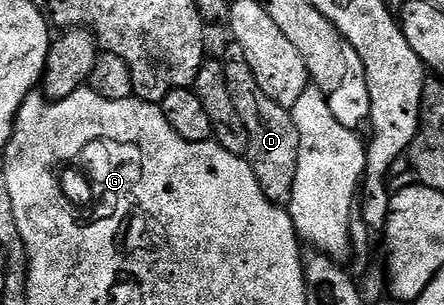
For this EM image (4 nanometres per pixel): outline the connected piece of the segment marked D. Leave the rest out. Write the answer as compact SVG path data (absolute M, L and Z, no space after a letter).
M234 42L228 44L227 56L222 57L225 82L229 82L233 106L237 106L237 114L241 114L245 130L249 130L249 150L246 159L251 162L253 174L257 174L257 182L265 198L280 206L290 205L299 157L297 126L290 111L273 102L273 98L269 98L269 94L265 94L265 90L257 86L257 78L253 78L253 69L249 67L249 62L245 62L245 50L241 50L241 46Z

